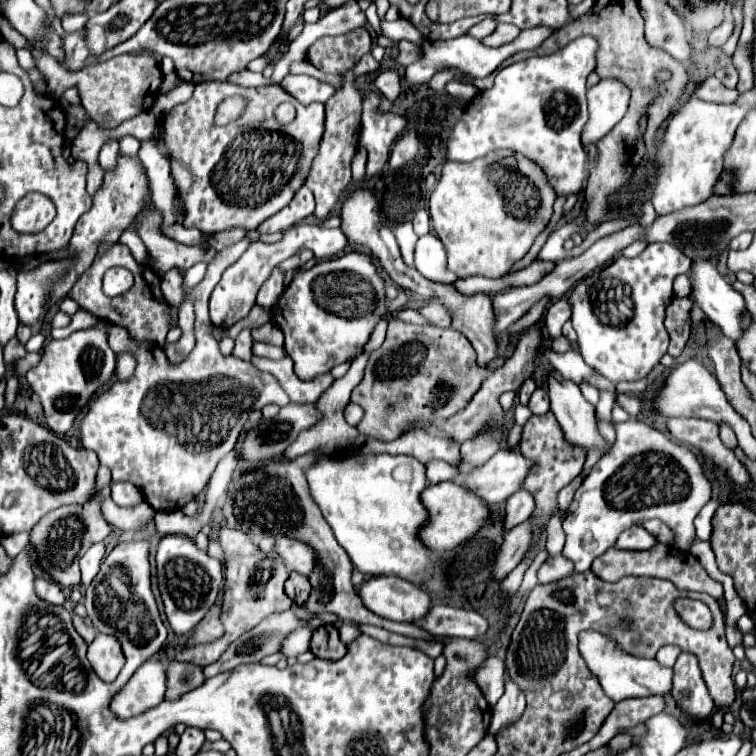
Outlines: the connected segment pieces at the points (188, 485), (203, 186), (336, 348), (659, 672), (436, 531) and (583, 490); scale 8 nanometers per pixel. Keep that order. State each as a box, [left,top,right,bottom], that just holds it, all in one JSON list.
[[81,241,289,511],[163,81,325,231],[271,253,385,379],[579,631,673,703],[419,481,489,551],[561,419,711,571]]

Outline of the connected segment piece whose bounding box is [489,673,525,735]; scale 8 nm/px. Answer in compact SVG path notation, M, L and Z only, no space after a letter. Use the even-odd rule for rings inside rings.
M505 673L505 693L497 701L497 705L493 707L493 717L491 717L489 733L491 735L497 735L501 727L511 725L513 721L517 721L517 717L521 717L523 709L525 709L525 693Z

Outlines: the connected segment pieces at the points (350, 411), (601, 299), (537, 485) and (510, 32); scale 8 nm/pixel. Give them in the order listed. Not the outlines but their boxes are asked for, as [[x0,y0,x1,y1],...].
[[345,403,363,425],[567,243,689,383],[519,413,587,549],[483,23,519,47]]

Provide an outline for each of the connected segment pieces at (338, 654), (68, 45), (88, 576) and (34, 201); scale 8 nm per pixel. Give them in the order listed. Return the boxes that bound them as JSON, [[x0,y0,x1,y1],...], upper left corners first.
[[309,625,347,659],[63,31,89,71],[81,543,105,585],[11,193,55,233]]

